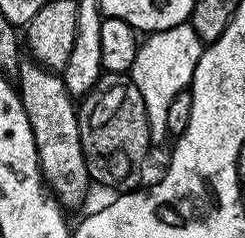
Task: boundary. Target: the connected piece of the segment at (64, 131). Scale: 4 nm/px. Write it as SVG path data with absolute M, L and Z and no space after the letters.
M24 59L21 60L16 74L16 86L20 102L30 119L31 130L34 131L40 173L44 177L45 186L59 200L61 206L82 204L88 197L90 178L86 155L82 151L78 107L66 91L63 76L46 69L34 59Z

